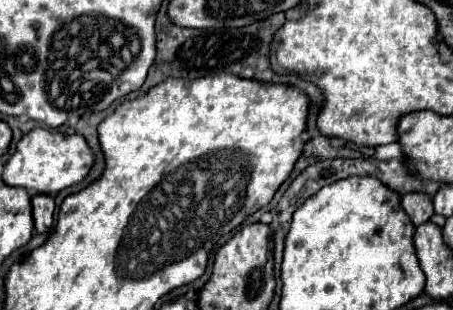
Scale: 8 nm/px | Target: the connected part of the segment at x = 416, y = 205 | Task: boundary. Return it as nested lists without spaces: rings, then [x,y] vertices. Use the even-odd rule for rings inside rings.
[[[406,193],[402,197],[402,207],[412,217],[414,225],[422,225],[434,215],[432,197],[426,193]]]

